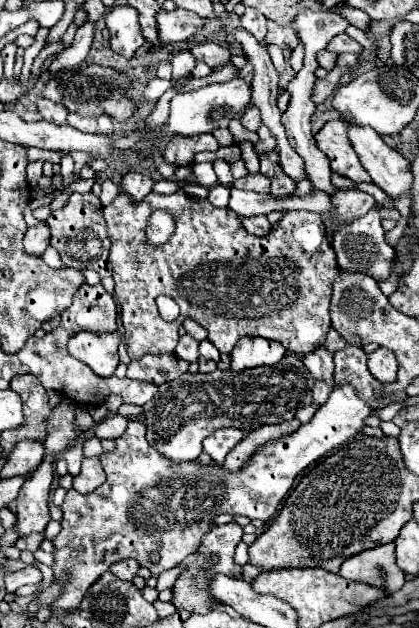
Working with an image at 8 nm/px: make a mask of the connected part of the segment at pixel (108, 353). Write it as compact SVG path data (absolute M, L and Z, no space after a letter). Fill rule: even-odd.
M80 331L68 341L68 351L72 357L86 363L96 375L110 377L118 367L118 345L120 333L92 333Z

